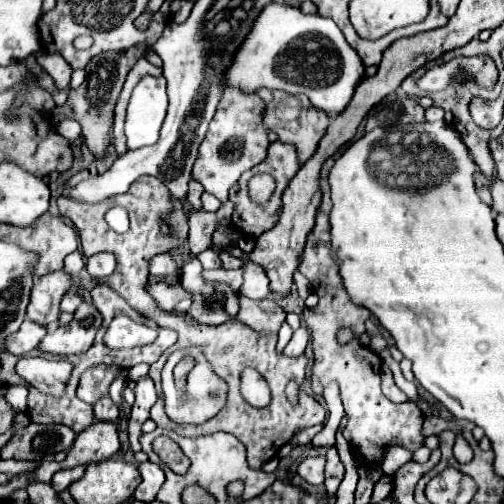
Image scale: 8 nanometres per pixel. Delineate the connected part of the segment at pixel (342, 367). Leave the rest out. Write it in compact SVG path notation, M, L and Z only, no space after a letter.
M329 185L323 189L323 203L317 213L317 223L313 231L307 237L303 261L299 265L299 271L311 281L313 291L319 297L319 305L315 309L309 309L303 313L303 319L311 331L313 339L313 353L315 353L315 365L313 365L313 377L311 385L317 395L323 393L323 387L329 381L337 381L341 389L341 399L345 407L345 415L349 417L347 427L343 429L343 437L347 441L353 441L351 447L357 455L361 455L363 467L379 467L383 461L383 455L393 445L403 445L411 451L419 449L423 445L421 435L421 423L423 423L423 411L413 403L391 403L381 393L381 359L371 349L363 349L359 341L351 341L349 345L339 345L335 339L335 333L339 327L351 327L357 333L365 333L365 321L369 319L369 311L365 307L359 307L357 303L351 303L351 297L347 295L347 289L343 287L343 279L339 275L337 261L331 257L331 225L329 225L329 211L331 211L331 193Z

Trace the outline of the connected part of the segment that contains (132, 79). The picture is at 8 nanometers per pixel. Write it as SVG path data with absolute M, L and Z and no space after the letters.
M141 57L141 59L137 61L137 65L133 67L131 75L127 75L127 81L125 81L125 87L123 87L119 99L129 101L129 95L131 95L131 91L133 91L133 85L139 83L139 79L143 79L145 75L151 75L151 71L153 71L155 77L161 77L161 75L163 75L161 67L155 67L155 65L151 65L151 63L147 61L147 57Z

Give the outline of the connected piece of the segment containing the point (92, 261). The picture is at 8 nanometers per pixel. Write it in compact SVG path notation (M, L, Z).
M99 253L87 259L87 271L91 277L95 279L103 279L109 277L115 271L115 257L111 253Z

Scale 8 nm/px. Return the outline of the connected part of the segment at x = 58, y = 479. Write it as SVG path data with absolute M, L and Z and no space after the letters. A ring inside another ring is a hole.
M83 465L73 467L73 469L61 469L61 471L57 471L57 473L53 475L53 483L51 483L51 485L53 485L53 489L59 493L59 491L67 489L73 481L81 479L83 473L85 473L85 467L83 467Z

